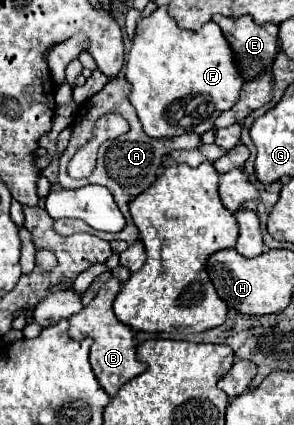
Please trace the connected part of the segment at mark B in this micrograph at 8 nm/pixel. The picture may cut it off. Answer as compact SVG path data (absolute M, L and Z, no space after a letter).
M111 279L111 281L103 283L103 287L97 291L95 299L69 319L69 337L71 339L85 339L85 337L93 339L91 353L89 353L91 367L93 367L93 373L95 373L97 381L101 383L101 387L111 397L119 391L121 385L125 385L127 381L131 381L133 377L141 375L147 369L145 363L139 363L137 357L135 357L135 345L133 345L131 327L123 325L113 315L113 307L111 305L113 305L113 299L117 297L119 289L121 289L121 283L117 279Z

